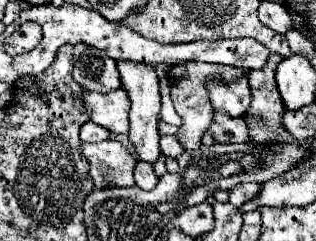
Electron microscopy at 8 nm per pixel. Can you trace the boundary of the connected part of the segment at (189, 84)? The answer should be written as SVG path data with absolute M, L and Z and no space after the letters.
M199 61L179 63L179 65L173 65L169 69L167 79L169 79L169 87L171 87L171 99L173 99L175 111L183 119L183 125L175 133L175 139L181 143L181 147L185 151L201 147L201 137L207 131L207 127L211 125L213 115L215 115L215 111L209 103L207 81L217 79L217 81L223 81L225 85L229 85L231 81L235 81L235 77L243 77L243 75L245 75L243 69L235 69L235 67L229 67L229 65L217 65L217 63L199 63Z

